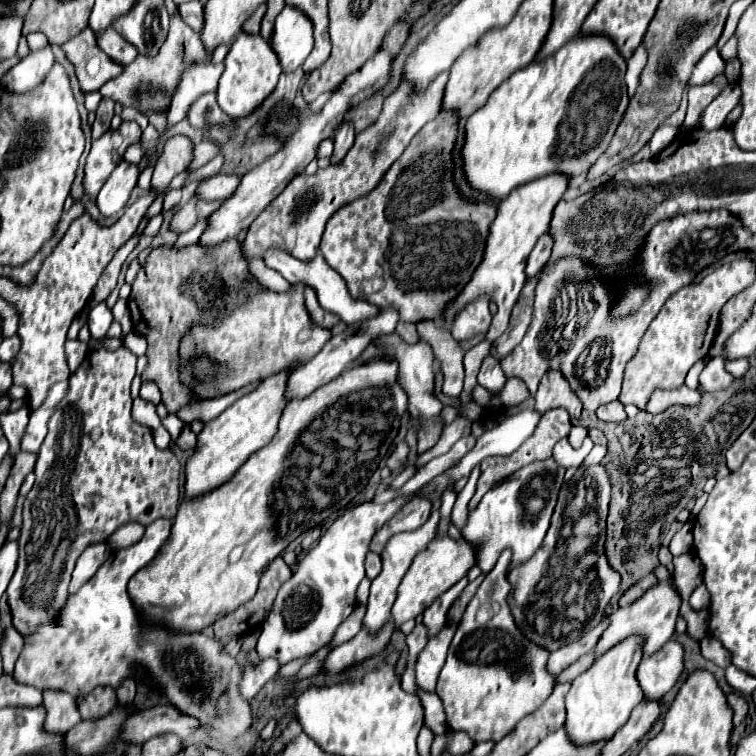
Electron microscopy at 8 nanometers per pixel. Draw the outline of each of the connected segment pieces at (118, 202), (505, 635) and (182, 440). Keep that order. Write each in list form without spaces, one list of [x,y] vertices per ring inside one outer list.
[[[127,161],[117,165],[117,169],[113,171],[113,175],[107,179],[107,183],[101,187],[97,195],[97,207],[101,215],[105,217],[117,215],[127,205],[129,195],[137,185],[137,177],[139,177],[137,165],[129,165]]]
[[[505,551],[497,565],[485,575],[483,583],[479,585],[475,597],[469,601],[461,623],[457,625],[455,637],[449,645],[447,661],[439,673],[437,679],[437,695],[443,701],[445,713],[447,713],[447,725],[455,731],[465,731],[475,743],[479,741],[499,741],[507,733],[515,729],[515,725],[527,715],[533,713],[541,703],[549,697],[549,693],[555,687],[555,677],[551,677],[545,669],[549,651],[537,647],[529,639],[521,635],[521,631],[515,627],[513,615],[507,605],[509,595],[509,583],[507,583],[507,565],[509,565],[509,551]]]
[[[189,425],[183,427],[183,431],[181,431],[181,435],[177,437],[175,443],[177,443],[181,449],[193,449],[193,447],[195,447],[195,433],[191,431]]]

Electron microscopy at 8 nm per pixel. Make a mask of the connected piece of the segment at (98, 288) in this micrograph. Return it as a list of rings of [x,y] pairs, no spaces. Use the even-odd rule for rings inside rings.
[[[131,237],[131,239],[115,253],[115,257],[113,257],[111,263],[105,267],[101,279],[97,281],[97,285],[95,285],[95,289],[93,289],[93,295],[91,295],[91,301],[89,301],[91,305],[97,305],[99,301],[105,301],[105,299],[109,297],[109,293],[115,289],[119,271],[121,271],[121,267],[123,267],[123,261],[127,259],[127,255],[133,251],[135,245],[137,245],[137,237]]]

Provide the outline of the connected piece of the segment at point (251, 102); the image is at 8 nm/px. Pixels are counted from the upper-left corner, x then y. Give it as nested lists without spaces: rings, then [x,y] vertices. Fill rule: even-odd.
[[[241,31],[225,57],[225,71],[219,79],[219,89],[217,89],[219,107],[229,117],[249,115],[275,89],[279,75],[281,75],[281,65],[271,43],[263,39],[259,33],[249,35],[247,31]]]

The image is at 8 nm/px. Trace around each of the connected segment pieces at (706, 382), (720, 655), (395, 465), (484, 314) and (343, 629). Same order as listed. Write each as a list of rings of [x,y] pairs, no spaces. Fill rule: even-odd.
[[[709,359],[699,377],[699,385],[703,385],[707,391],[723,391],[729,389],[733,383],[735,377],[729,371],[725,371],[719,359]]]
[[[703,637],[703,639],[701,639],[701,653],[703,653],[705,659],[713,661],[715,665],[719,665],[719,667],[723,667],[723,669],[731,663],[729,653],[721,647],[721,643],[719,643],[715,637]]]
[[[400,442],[397,447],[395,447],[393,453],[388,456],[386,459],[386,465],[391,469],[391,471],[395,471],[395,469],[401,469],[403,465],[405,465],[405,459],[407,459],[407,453],[409,453],[409,447],[407,447],[407,443]]]
[[[481,297],[473,303],[469,303],[459,315],[457,321],[451,327],[451,335],[457,343],[469,341],[481,333],[487,333],[491,325],[491,313],[489,313],[489,299]]]
[[[358,605],[354,611],[349,615],[349,619],[345,619],[341,623],[341,627],[337,629],[333,641],[331,641],[331,647],[335,645],[341,645],[350,639],[352,639],[363,627],[363,617],[366,613],[366,607]]]

